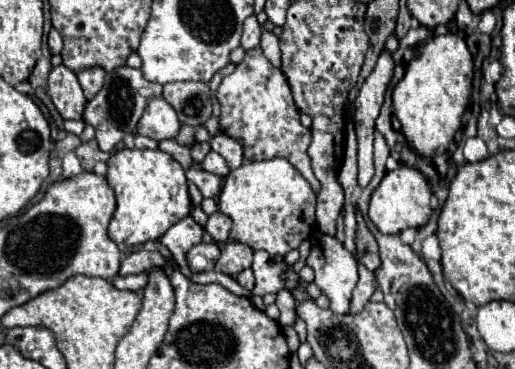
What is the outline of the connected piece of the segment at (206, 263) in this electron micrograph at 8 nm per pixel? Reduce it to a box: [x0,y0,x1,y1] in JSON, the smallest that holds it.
[187,242,219,272]

